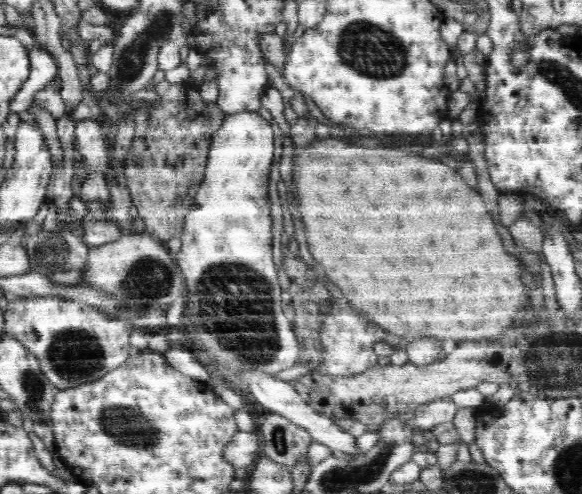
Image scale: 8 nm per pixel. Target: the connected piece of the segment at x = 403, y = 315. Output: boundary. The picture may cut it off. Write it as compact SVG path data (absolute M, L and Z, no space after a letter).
M317 140L309 148L295 152L295 182L297 182L299 204L305 222L305 234L313 258L323 266L323 270L333 280L333 284L341 288L343 296L372 323L379 324L381 329L387 330L387 333L407 339L419 337L423 332L427 332L427 336L454 340L456 343L459 340L492 340L504 330L511 328L512 322L507 320L516 316L519 304L521 306L524 304L524 284L519 280L519 272L523 265L519 258L511 255L503 246L503 239L497 231L497 225L483 197L469 188L457 170L437 162L437 159L423 160L421 155L405 156L397 150L387 150L387 148L365 150L357 144L347 144L341 140L325 140L325 142Z

